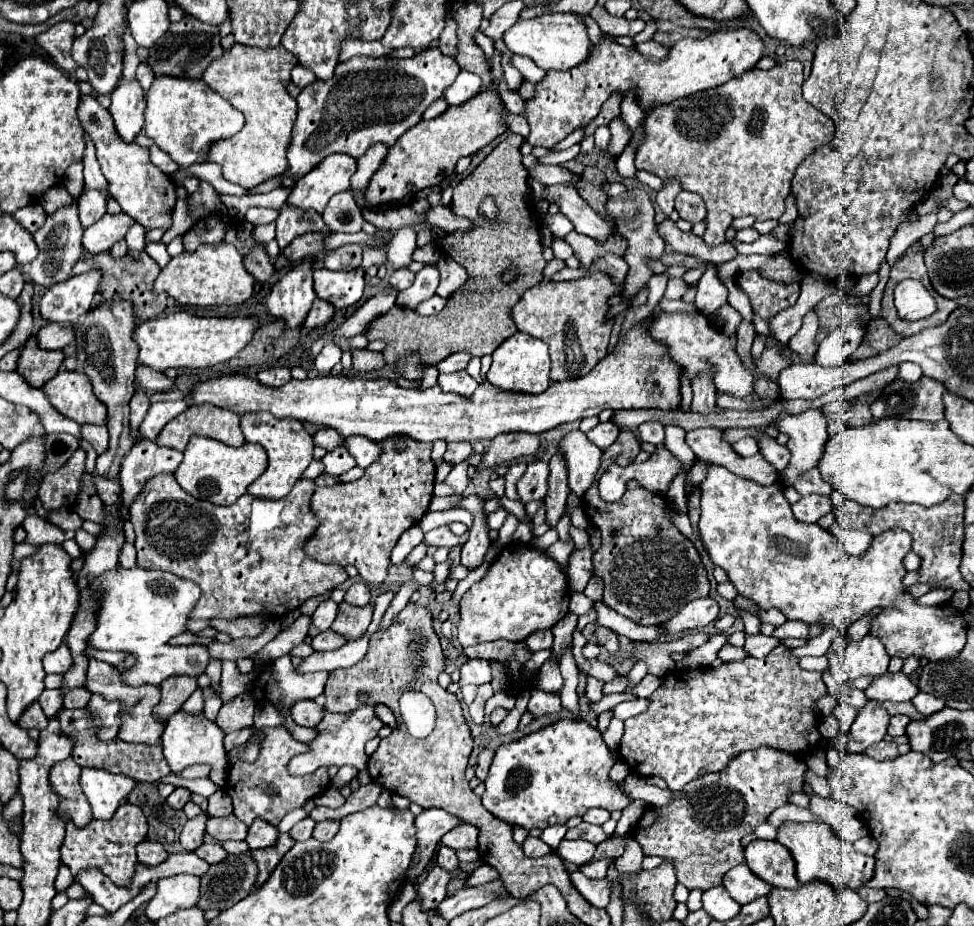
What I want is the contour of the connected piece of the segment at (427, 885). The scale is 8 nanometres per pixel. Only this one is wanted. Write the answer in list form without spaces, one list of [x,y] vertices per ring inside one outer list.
[[[431,861],[427,865],[429,873],[427,873],[425,881],[417,887],[419,897],[423,899],[423,909],[437,907],[445,899],[445,887],[447,887],[447,881],[451,879],[449,873],[445,873],[445,869],[439,869],[439,865],[435,865],[435,867],[433,865],[435,865],[435,861]]]

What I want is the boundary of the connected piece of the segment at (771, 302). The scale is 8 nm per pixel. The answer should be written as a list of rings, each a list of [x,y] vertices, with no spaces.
[[[755,269],[739,273],[735,281],[747,293],[753,311],[765,321],[779,311],[793,307],[799,297],[799,281],[769,281],[767,277],[761,277],[761,273],[755,273]]]

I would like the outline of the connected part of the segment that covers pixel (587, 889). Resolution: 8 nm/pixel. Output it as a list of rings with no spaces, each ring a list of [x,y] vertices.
[[[573,871],[571,873],[571,883],[575,885],[575,889],[595,907],[607,907],[609,903],[609,893],[611,893],[611,885],[607,879],[599,879],[593,881],[589,877],[585,877],[581,871]]]

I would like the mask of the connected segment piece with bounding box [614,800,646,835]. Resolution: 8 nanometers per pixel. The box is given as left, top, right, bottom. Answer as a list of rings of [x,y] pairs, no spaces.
[[[634,800],[627,809],[624,809],[621,819],[617,822],[614,834],[624,835],[629,833],[629,830],[636,825],[636,822],[640,819],[639,817],[644,813],[646,808],[644,804],[646,803],[643,800]]]

